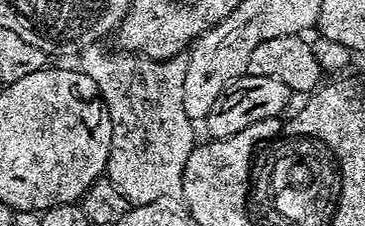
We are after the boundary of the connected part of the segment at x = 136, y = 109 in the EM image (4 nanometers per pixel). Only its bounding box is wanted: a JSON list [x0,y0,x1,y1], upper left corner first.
[78,45,197,207]

